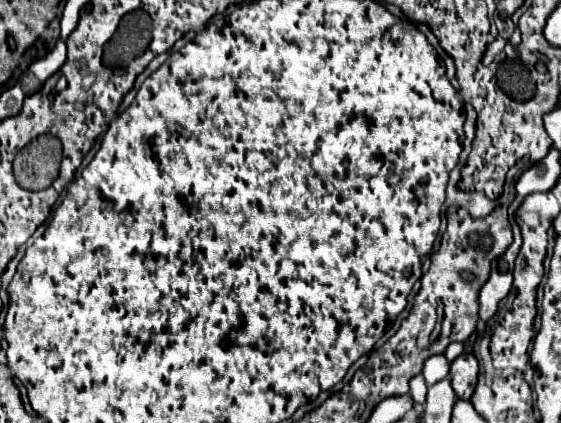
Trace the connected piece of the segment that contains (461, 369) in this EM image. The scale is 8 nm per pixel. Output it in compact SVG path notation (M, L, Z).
M461 354L451 364L449 372L451 386L461 400L469 400L473 396L477 386L477 376L479 376L479 360L475 354Z

